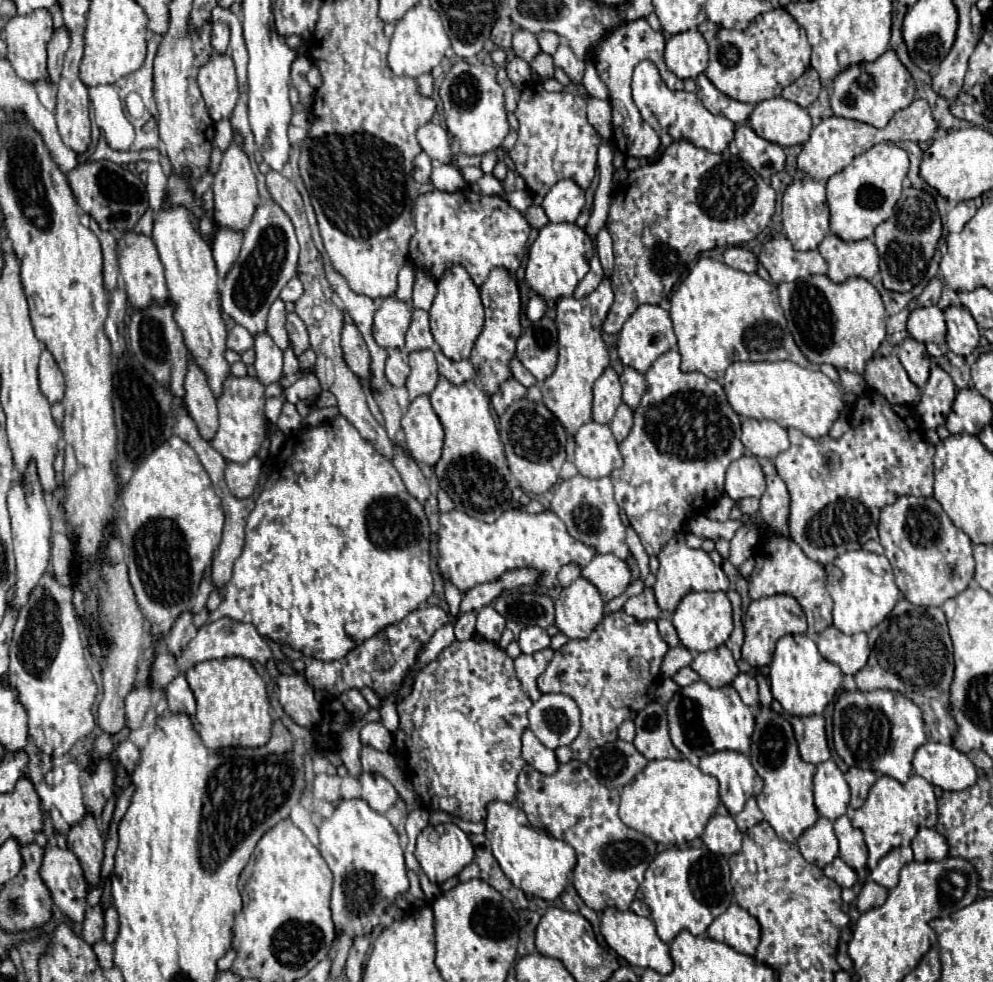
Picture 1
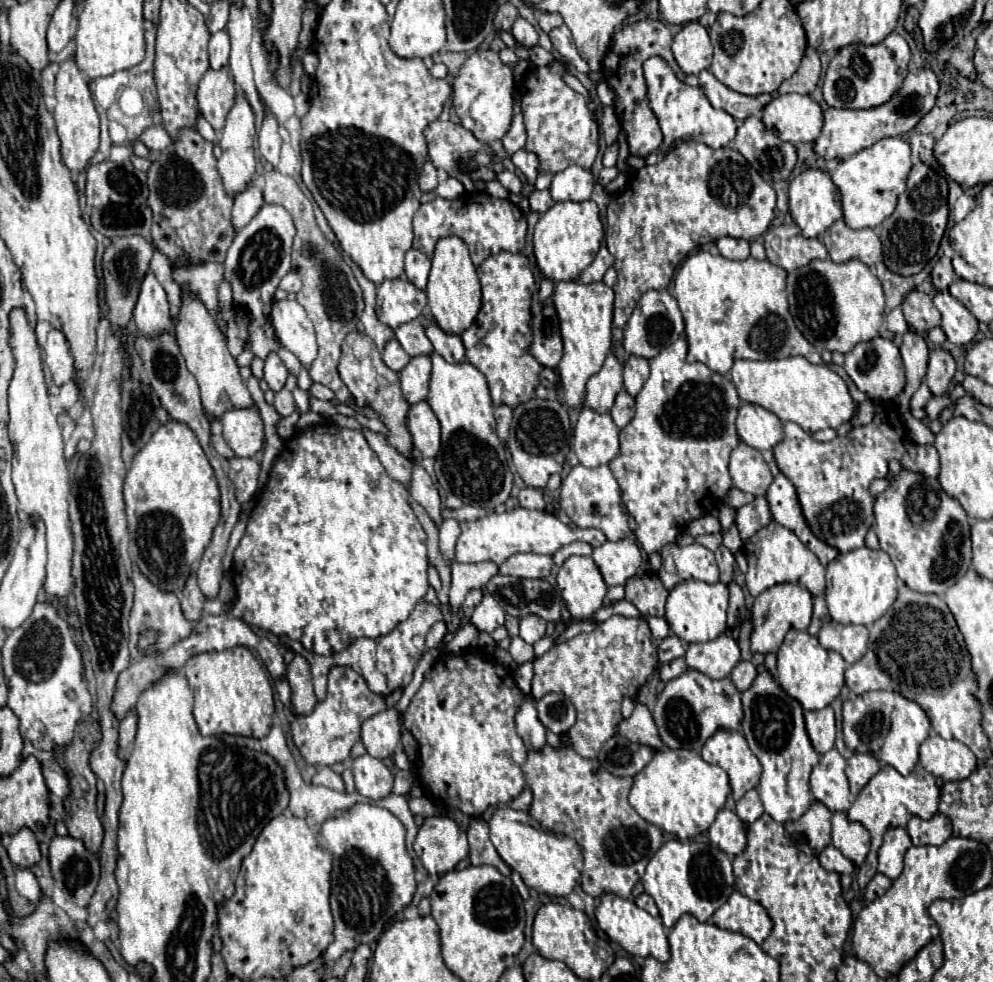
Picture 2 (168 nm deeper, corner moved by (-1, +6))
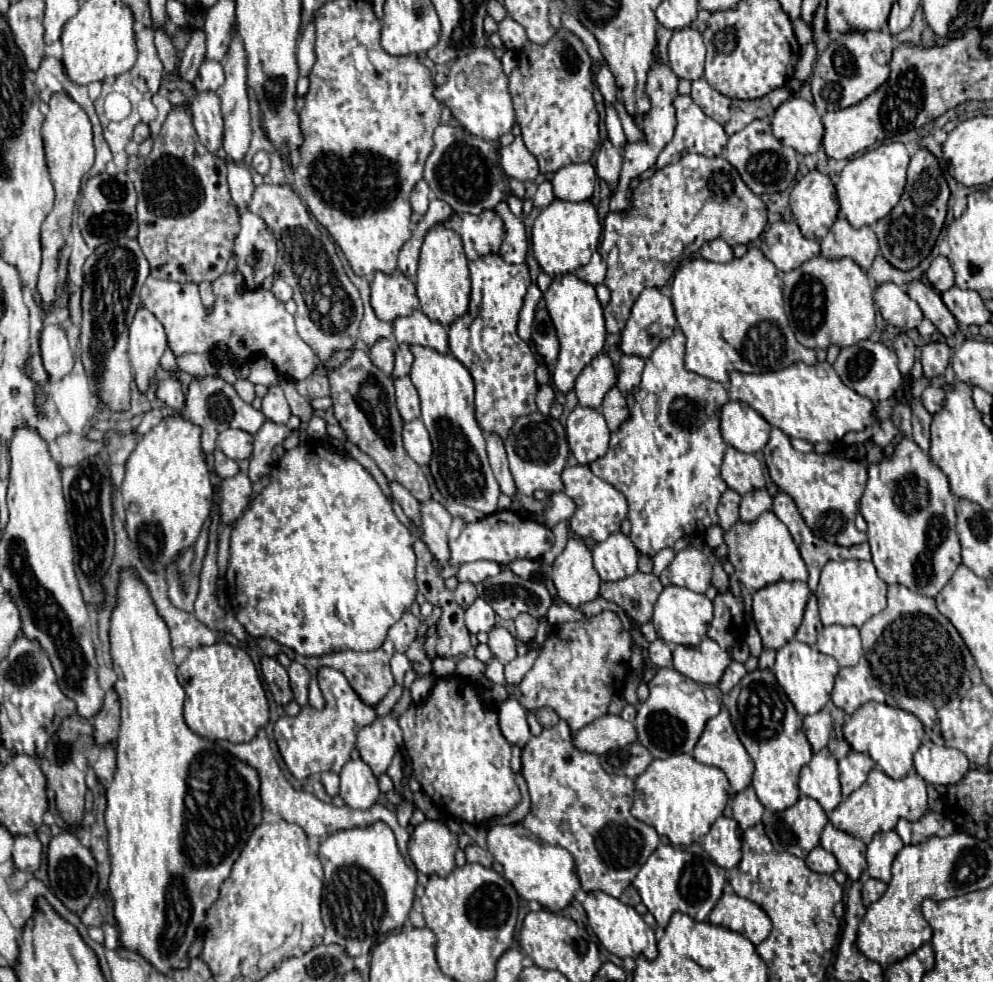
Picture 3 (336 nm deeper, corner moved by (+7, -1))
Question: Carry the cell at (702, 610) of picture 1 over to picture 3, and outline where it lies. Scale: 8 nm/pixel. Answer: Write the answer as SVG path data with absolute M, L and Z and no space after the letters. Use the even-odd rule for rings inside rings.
M665 586L653 606L651 622L661 640L669 644L693 646L693 644L699 644L699 640L703 640L707 632L707 624L711 622L711 616L713 616L713 602L705 594L697 594L681 586Z

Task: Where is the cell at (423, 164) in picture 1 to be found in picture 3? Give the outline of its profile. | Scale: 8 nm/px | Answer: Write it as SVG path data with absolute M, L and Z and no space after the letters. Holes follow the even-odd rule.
M425 180L417 182L417 186L411 192L411 208L417 214L425 214L427 206L429 206L429 196L431 196L431 190L427 188L427 182Z

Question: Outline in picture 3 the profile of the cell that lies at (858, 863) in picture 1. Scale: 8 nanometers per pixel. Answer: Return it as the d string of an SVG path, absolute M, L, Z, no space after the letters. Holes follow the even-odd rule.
M827 824L821 834L821 846L827 852L835 854L835 858L839 862L839 870L845 872L851 882L859 880L861 874L867 870L865 844L859 838Z

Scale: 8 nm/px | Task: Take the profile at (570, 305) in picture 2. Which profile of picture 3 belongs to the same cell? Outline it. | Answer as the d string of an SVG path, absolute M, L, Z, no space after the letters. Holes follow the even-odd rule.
M571 272L555 276L551 286L543 294L543 298L547 302L547 310L551 314L551 320L557 328L557 336L561 342L559 358L557 358L555 372L553 372L553 382L565 394L565 392L573 390L573 384L575 384L575 378L579 376L579 372L603 350L603 342L605 342L603 308L597 300L595 286L579 280Z

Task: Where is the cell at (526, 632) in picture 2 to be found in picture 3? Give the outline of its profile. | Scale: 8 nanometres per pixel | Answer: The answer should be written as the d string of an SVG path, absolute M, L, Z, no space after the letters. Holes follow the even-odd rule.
M519 614L515 618L515 638L519 642L529 642L535 638L535 630L537 630L537 618L529 616L529 614Z

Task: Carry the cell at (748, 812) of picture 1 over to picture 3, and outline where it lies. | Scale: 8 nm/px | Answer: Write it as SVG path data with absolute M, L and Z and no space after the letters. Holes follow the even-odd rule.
M747 786L745 790L737 792L731 806L733 806L733 818L739 822L741 830L747 830L747 828L759 824L763 810L765 810L757 798L753 786Z

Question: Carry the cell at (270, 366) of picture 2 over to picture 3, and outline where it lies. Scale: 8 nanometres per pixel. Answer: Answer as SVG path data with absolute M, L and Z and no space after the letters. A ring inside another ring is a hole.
M279 386L269 388L267 396L263 398L263 414L269 422L275 422L275 424L287 424L287 420L291 418L289 404Z

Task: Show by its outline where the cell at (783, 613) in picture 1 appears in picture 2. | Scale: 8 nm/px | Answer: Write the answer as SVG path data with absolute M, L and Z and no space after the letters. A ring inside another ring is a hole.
M781 583L775 585L767 591L763 591L759 597L755 597L753 609L751 609L751 623L753 623L753 633L751 633L751 651L753 653L777 653L779 645L783 643L783 637L789 629L799 629L807 631L811 623L811 611L813 611L813 595L793 583Z

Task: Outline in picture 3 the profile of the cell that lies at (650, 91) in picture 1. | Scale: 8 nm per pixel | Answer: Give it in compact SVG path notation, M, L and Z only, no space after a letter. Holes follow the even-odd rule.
M677 96L675 98L675 108L677 108L677 128L675 128L675 136L673 140L665 146L657 158L655 169L661 169L671 162L677 162L683 154L687 152L695 152L695 154L703 154L707 158L719 156L721 150L727 144L727 134L723 130L721 124L717 124L715 120L711 120L693 100L691 96Z

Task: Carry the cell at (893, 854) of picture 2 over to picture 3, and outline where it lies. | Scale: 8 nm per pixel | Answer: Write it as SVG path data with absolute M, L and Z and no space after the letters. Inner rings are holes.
M895 830L879 832L867 844L867 872L871 878L889 882L891 880L891 864L897 852L903 848L903 842Z

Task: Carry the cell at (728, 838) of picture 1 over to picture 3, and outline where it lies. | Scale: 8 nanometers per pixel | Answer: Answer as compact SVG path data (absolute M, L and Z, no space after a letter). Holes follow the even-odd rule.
M721 816L715 820L715 824L711 826L709 834L703 840L703 848L717 866L731 870L739 864L741 860L741 836L739 834L741 834L739 824L733 818Z

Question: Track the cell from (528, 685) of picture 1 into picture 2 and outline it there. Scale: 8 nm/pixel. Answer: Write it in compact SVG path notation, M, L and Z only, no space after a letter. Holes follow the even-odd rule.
M513 637L511 639L511 647L509 647L509 655L513 657L513 661L517 665L535 661L535 653L533 653L533 645L527 645L521 637Z

